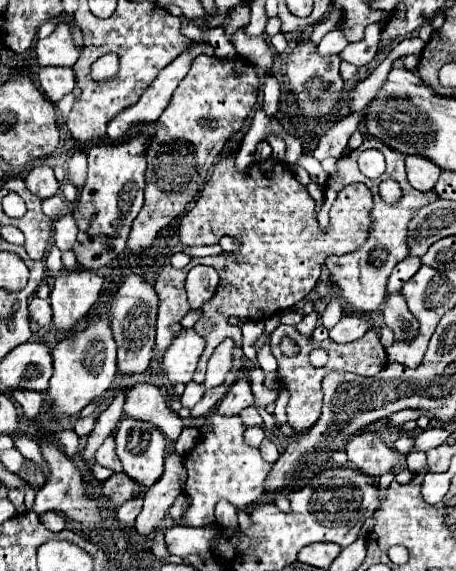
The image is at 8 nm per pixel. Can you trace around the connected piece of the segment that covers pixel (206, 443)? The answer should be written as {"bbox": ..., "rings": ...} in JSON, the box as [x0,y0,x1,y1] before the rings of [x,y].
{"bbox":[184,408,272,526],"rings":[[[214,408],[208,416],[210,430],[198,440],[196,448],[186,456],[188,480],[186,494],[192,500],[190,508],[184,514],[188,526],[208,526],[214,522],[214,504],[224,498],[234,504],[238,510],[246,510],[252,506],[264,492],[264,480],[272,466],[262,460],[260,450],[252,448],[244,442],[244,422],[240,416],[222,416]]]}

